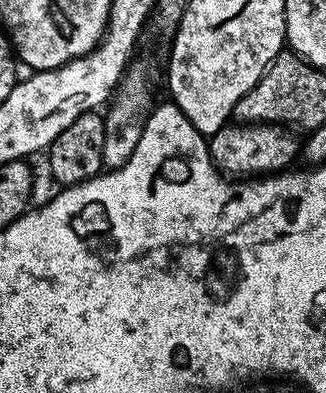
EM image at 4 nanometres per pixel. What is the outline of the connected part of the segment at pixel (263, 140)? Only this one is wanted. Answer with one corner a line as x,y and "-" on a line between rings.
230,121
223,129
208,136
209,156
217,170
226,177
264,177
292,168
303,151
296,130
276,123

